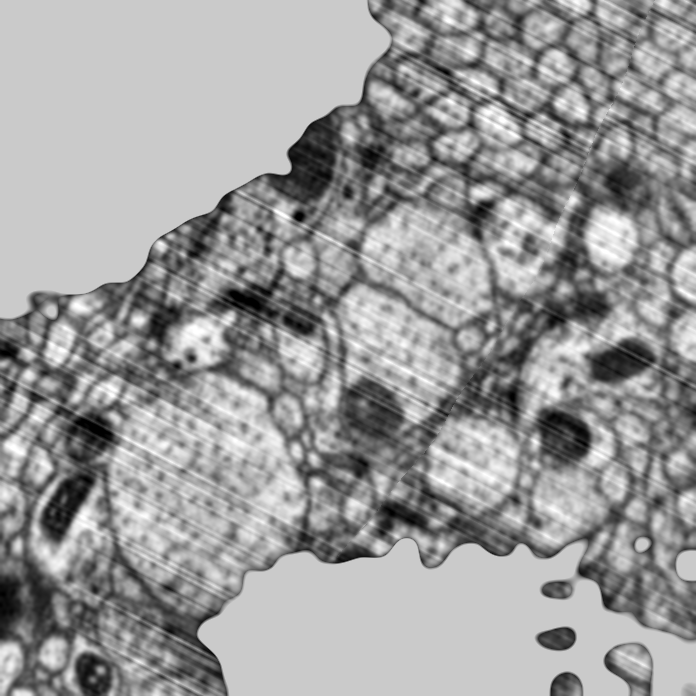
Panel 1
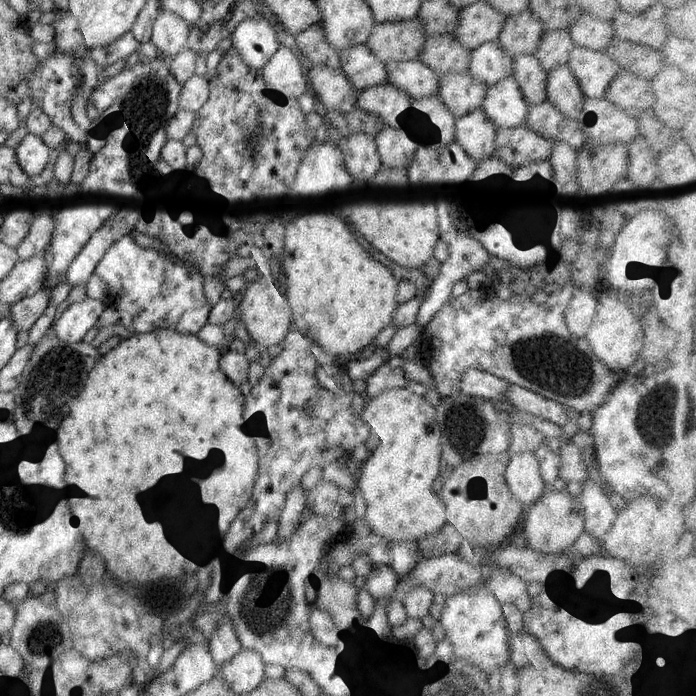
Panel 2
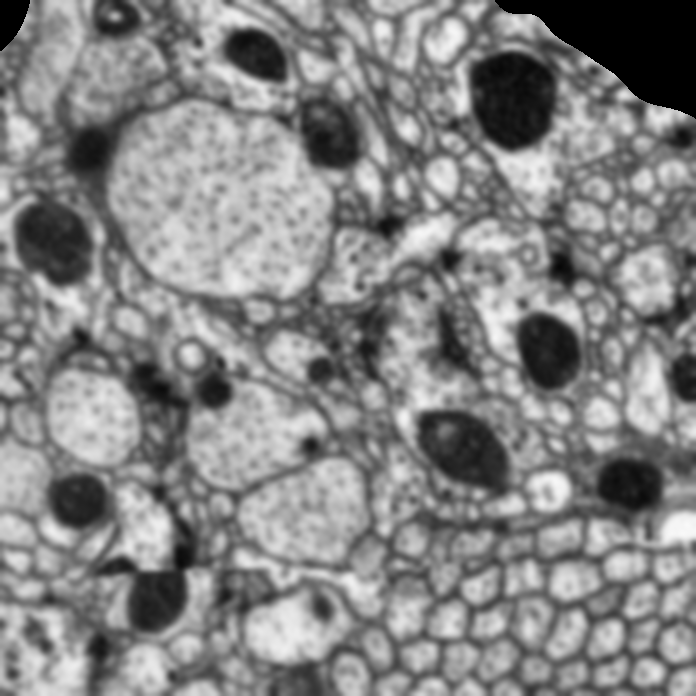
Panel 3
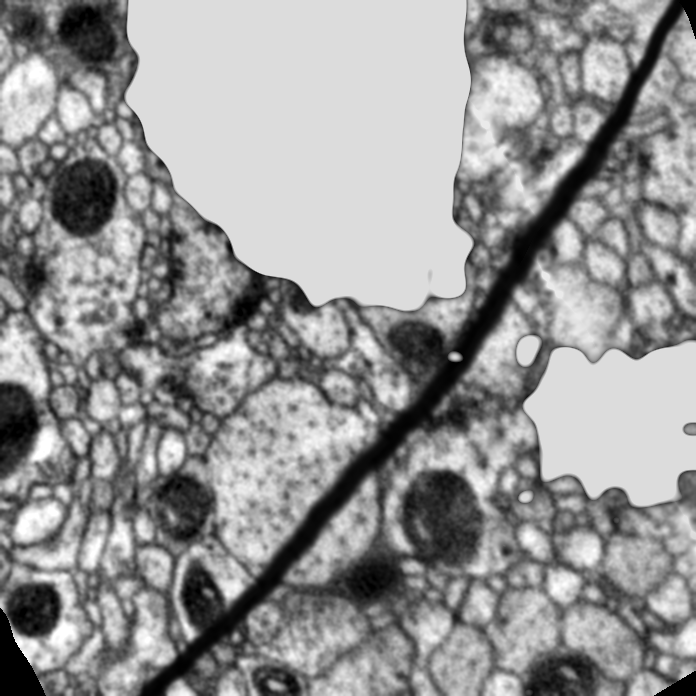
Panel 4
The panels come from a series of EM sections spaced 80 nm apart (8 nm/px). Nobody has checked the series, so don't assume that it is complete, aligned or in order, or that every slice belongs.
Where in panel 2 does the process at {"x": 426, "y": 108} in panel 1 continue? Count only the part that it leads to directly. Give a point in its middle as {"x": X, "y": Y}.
{"x": 386, "y": 102}

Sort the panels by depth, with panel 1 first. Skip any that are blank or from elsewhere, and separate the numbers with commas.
1, 4, 3, 2

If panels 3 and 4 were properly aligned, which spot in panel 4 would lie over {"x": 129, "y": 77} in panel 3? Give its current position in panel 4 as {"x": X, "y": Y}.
{"x": 293, "y": 627}

